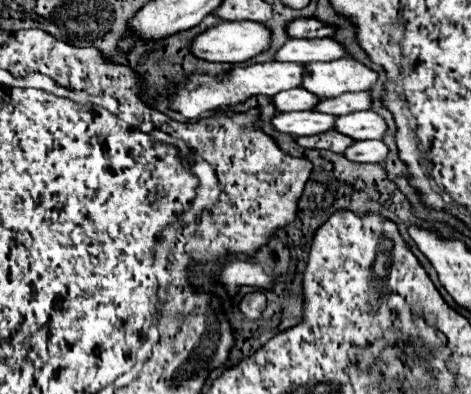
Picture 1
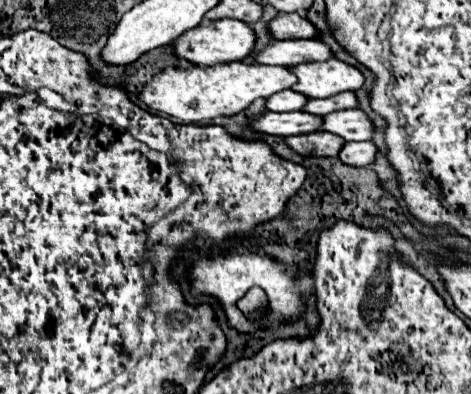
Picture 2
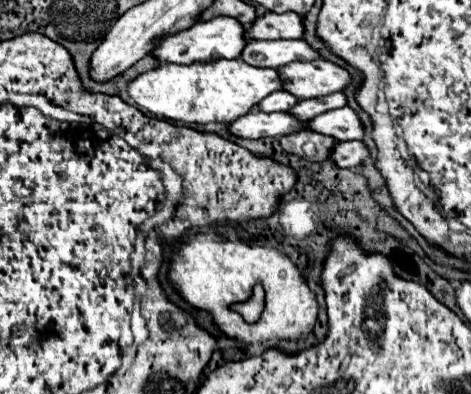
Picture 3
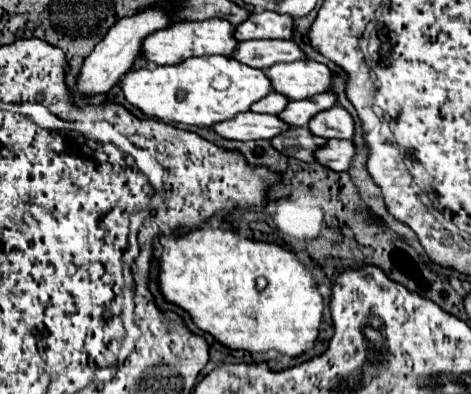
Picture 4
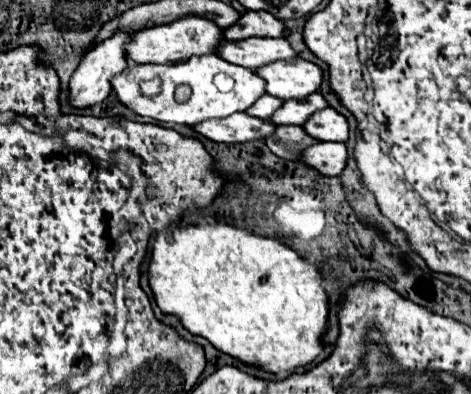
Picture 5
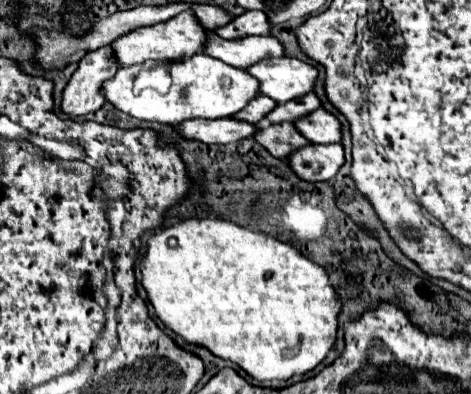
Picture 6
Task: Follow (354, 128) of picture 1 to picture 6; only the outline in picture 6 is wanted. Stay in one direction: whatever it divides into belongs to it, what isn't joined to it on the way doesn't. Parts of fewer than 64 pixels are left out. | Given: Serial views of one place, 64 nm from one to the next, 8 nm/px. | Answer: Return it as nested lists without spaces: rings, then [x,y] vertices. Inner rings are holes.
[[[322,106],[316,112],[310,112],[308,116],[296,120],[294,126],[308,142],[314,144],[340,142],[340,122]]]

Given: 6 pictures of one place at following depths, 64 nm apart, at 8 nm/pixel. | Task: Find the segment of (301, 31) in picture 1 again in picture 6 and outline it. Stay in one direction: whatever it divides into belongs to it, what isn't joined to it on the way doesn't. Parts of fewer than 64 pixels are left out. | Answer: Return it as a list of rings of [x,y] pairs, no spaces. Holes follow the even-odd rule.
[[[244,12],[242,16],[230,20],[224,28],[218,28],[214,32],[222,38],[228,38],[228,40],[244,38],[244,36],[252,36],[252,34],[268,36],[270,24],[268,24],[268,18],[264,16],[264,12]]]

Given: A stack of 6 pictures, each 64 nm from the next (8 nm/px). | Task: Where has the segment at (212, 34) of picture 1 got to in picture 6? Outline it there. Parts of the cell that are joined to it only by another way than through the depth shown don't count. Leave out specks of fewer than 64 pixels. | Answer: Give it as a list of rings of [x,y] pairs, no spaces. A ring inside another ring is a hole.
[[[182,12],[180,16],[160,22],[148,28],[136,28],[120,38],[116,38],[112,46],[112,56],[118,62],[118,68],[132,66],[132,64],[142,64],[146,60],[154,62],[170,62],[170,60],[186,60],[202,50],[206,42],[206,30],[198,24],[198,20],[192,16],[192,12]]]

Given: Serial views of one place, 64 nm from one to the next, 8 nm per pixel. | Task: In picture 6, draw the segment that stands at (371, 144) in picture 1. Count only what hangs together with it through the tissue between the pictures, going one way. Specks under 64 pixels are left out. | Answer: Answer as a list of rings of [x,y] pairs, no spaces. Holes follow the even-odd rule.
[[[306,144],[298,150],[294,150],[288,156],[288,166],[300,180],[306,182],[324,182],[336,176],[340,166],[344,164],[344,148],[342,144]]]

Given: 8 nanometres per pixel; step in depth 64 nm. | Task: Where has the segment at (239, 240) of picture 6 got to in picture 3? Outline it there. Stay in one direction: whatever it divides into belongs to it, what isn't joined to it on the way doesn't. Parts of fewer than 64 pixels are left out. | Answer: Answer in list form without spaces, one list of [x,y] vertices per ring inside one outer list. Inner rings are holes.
[[[198,232],[188,242],[180,244],[170,256],[168,280],[184,302],[194,310],[212,318],[212,324],[228,338],[244,344],[256,342],[298,342],[312,334],[318,318],[318,302],[308,288],[306,278],[296,264],[276,248],[232,242],[218,232]],[[256,282],[264,284],[264,310],[260,320],[248,324],[242,314],[234,312],[234,304],[246,302],[252,296]]]

